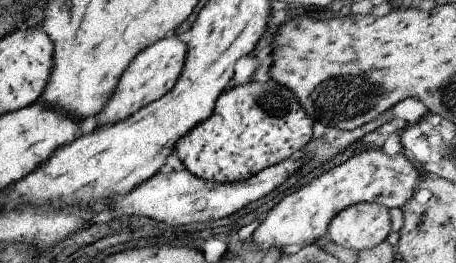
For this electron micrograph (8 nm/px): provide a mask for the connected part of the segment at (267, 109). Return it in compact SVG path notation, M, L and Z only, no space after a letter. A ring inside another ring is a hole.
M274 80L244 84L222 92L214 114L178 140L176 156L188 172L206 182L236 184L300 152L310 140L310 126L310 116L300 110L294 92L288 88L282 88Z

